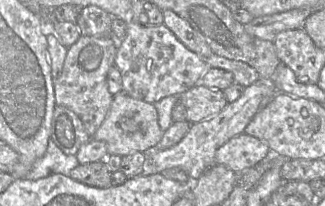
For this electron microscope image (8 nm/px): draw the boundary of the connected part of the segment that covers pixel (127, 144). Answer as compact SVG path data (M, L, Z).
M123 90L113 96L110 110L92 137L103 141L107 146L108 155L125 156L134 152L155 149L163 136L158 122L158 112L152 103L135 99Z

